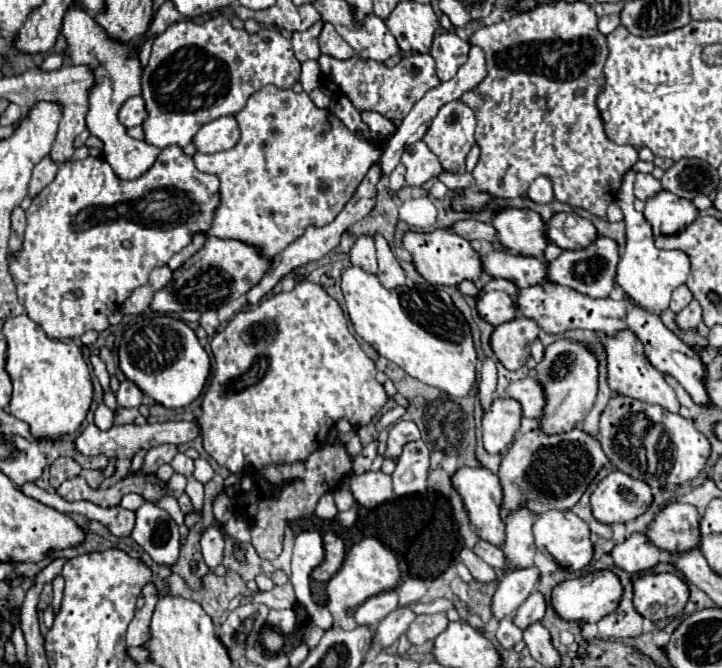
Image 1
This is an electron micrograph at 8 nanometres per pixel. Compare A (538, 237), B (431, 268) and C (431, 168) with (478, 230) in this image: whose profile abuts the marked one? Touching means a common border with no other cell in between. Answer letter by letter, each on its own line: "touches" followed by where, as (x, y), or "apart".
A: touches (496, 232)
B: touches (461, 236)
C: apart

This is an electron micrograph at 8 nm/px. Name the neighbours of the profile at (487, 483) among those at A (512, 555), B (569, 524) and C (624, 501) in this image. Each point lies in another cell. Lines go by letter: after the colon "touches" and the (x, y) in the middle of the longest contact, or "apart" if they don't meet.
A: touches (505, 529)
B: apart
C: apart

